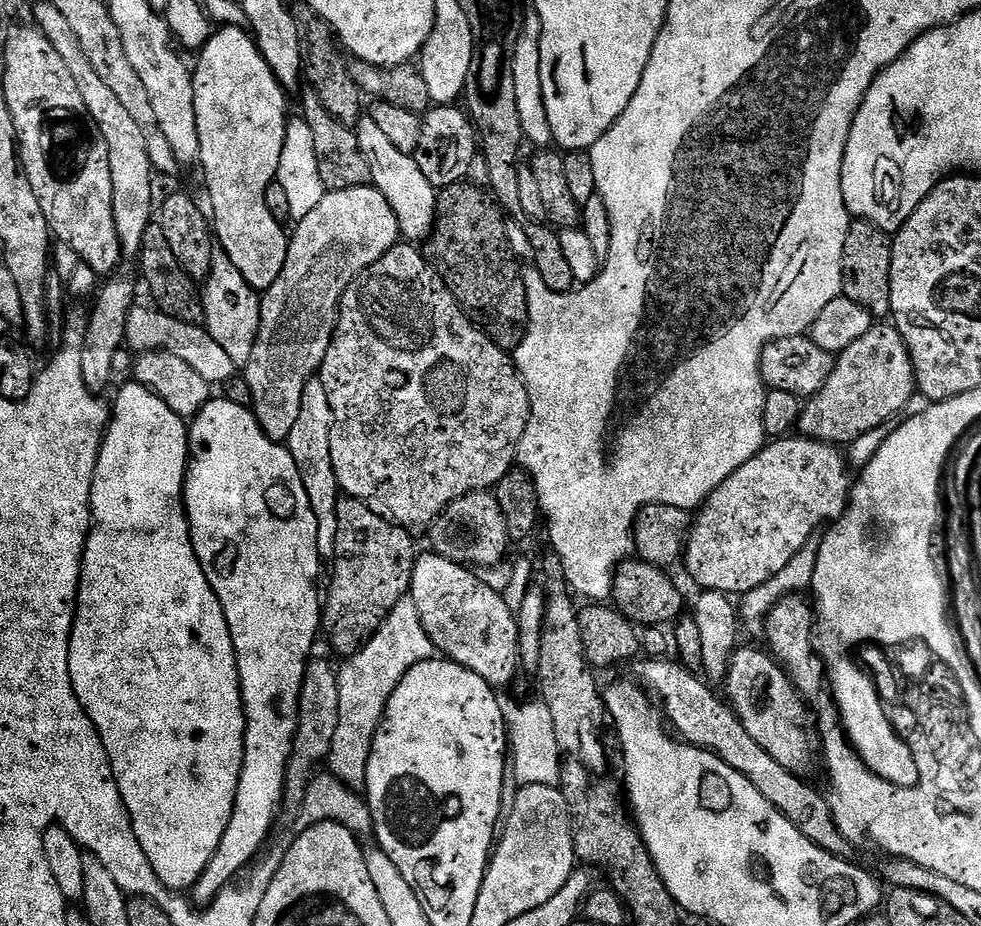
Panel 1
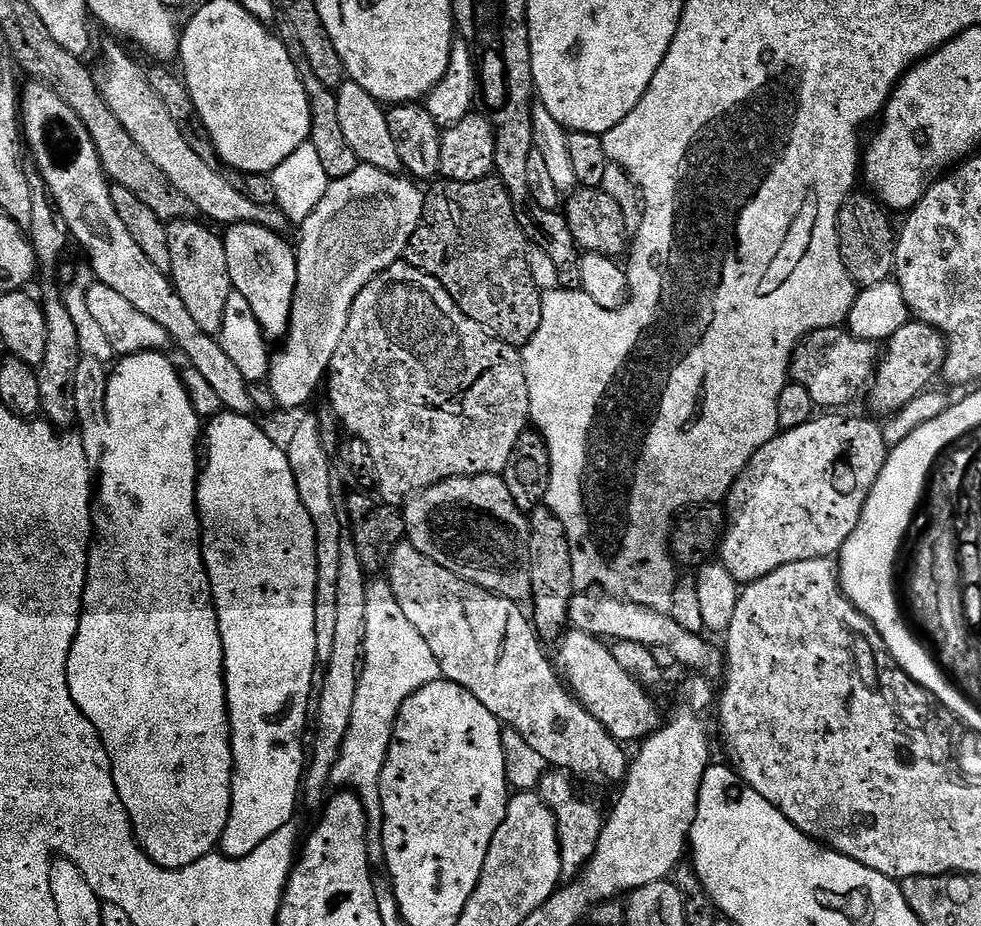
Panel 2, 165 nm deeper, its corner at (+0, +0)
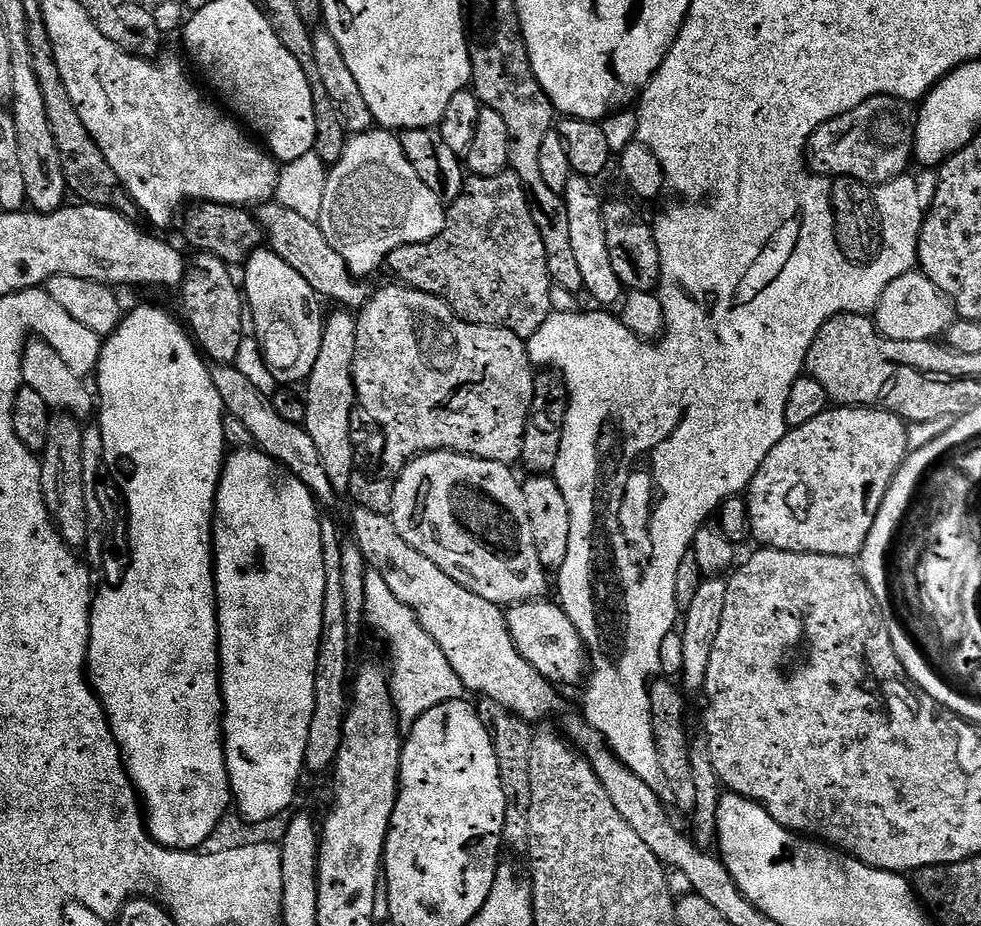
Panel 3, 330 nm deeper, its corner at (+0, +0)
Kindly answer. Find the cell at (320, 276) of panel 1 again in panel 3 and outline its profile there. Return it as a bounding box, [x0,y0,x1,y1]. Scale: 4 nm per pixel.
[318,130,446,278]

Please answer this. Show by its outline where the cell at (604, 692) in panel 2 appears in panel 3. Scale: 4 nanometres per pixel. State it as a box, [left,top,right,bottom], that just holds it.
[504,598,589,685]

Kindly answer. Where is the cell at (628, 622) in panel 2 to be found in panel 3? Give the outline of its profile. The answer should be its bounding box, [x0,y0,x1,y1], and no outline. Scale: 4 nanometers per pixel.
[390,452,550,606]

